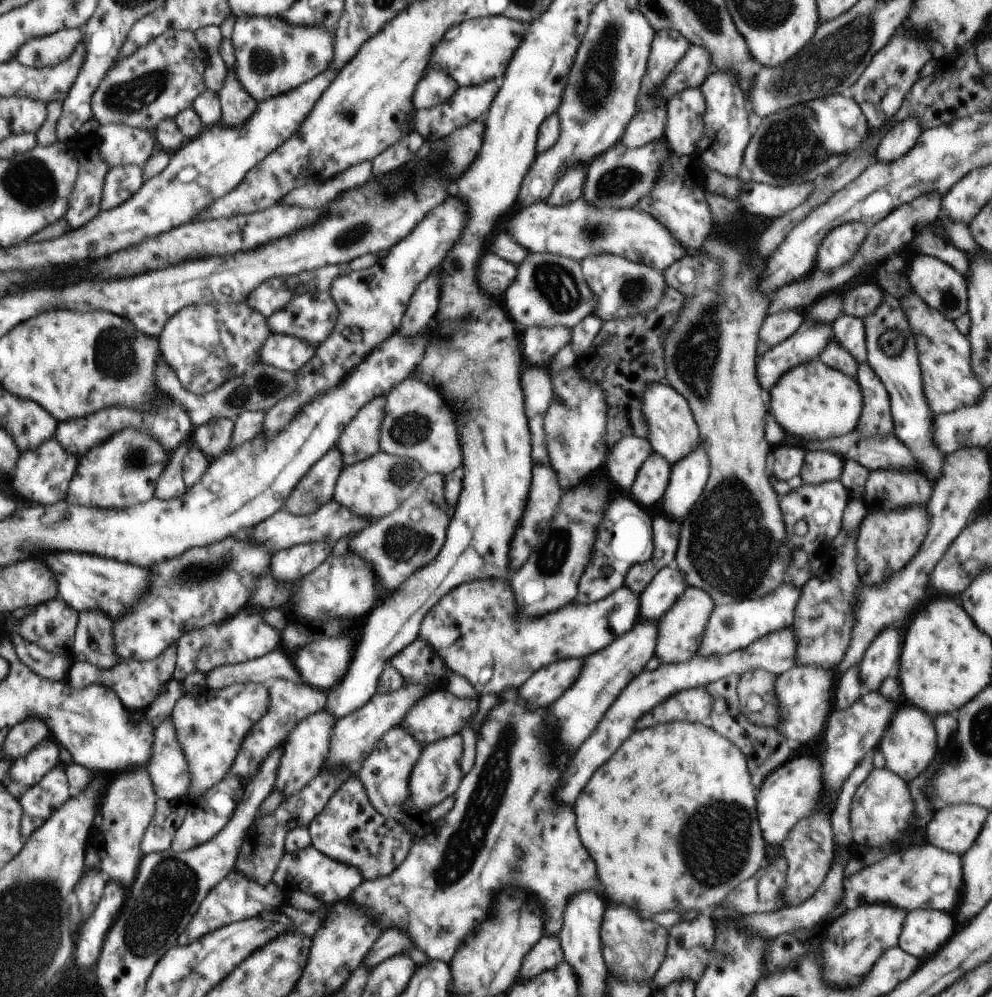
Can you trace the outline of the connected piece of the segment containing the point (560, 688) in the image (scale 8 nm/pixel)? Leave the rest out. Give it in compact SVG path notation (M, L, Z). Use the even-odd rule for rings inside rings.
M582 658L556 660L538 670L528 682L524 682L518 688L518 694L522 696L522 700L526 700L526 704L530 704L530 708L550 706L570 688L570 684L576 682L582 666Z

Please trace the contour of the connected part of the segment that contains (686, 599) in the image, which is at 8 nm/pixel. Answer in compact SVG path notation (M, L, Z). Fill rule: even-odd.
M686 585L682 596L674 601L668 612L665 612L658 620L658 636L656 639L655 656L662 663L683 663L689 661L699 650L699 644L714 610L715 604L711 596L698 587Z

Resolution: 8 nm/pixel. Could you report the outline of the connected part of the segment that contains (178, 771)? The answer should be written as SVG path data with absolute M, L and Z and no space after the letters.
M172 718L156 728L153 755L145 766L152 777L158 799L178 799L187 796L190 773L186 755L176 740Z

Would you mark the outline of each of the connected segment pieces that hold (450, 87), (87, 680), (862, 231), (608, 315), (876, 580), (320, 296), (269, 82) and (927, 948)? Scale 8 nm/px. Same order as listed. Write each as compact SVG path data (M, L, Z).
M428 70L414 94L416 110L440 106L446 100L450 100L456 91L458 91L458 84L454 84L454 80L450 80L446 72Z
M174 642L172 646L168 646L156 659L149 661L130 659L122 661L110 670L95 667L90 663L73 661L65 680L70 687L75 689L83 689L90 685L102 685L106 689L113 690L130 712L145 712L149 704L157 698L161 688L173 678L177 666L177 643Z
M851 222L833 228L818 248L816 266L820 270L840 268L856 254L868 231L869 228L863 222Z
M608 253L587 256L580 261L586 282L598 299L592 315L604 322L627 319L636 313L652 310L663 295L664 287L667 286L661 271L626 257Z
M906 508L896 510L894 514L888 512L868 514L862 520L860 538L857 538L857 567L862 582L872 586L882 584L884 580L888 580L888 576L894 576L894 572L902 570L902 566L906 566L922 546L926 532L928 532L928 516L924 508Z
M329 292L302 293L270 315L273 334L292 335L308 341L316 350L330 336L338 307Z
M237 17L232 34L235 72L242 88L258 102L294 90L330 68L334 31L320 27L291 27L278 17Z
M914 910L906 916L900 948L916 958L930 958L954 934L954 918L942 910Z

